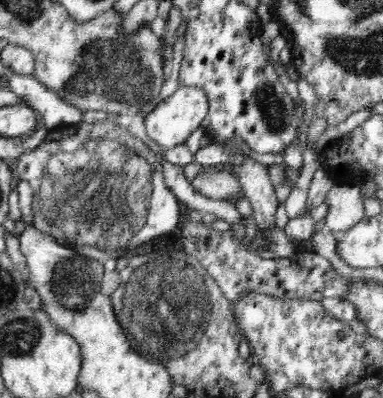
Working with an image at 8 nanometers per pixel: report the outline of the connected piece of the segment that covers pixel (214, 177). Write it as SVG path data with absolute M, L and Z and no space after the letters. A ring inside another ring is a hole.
M203 168L191 181L192 186L209 199L232 202L244 219L254 218L253 208L247 201L237 178L229 171L213 171Z

